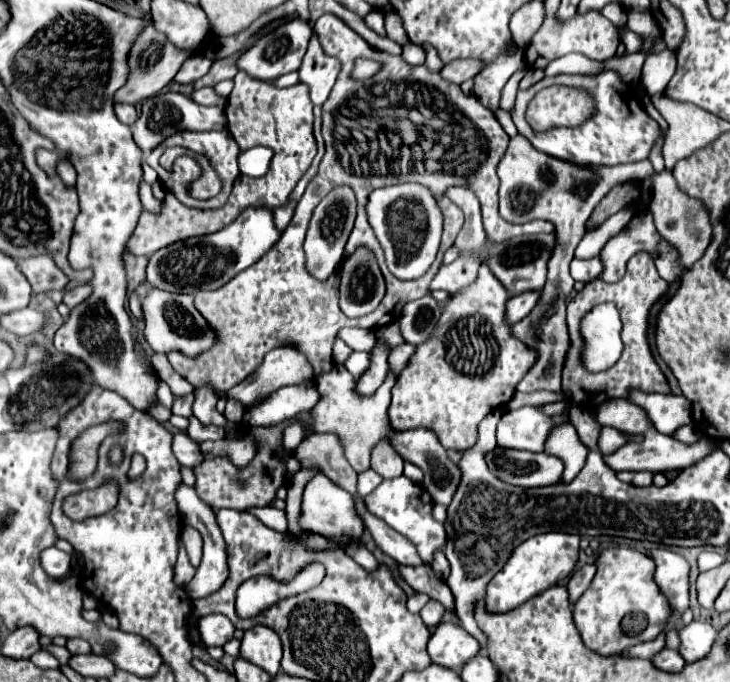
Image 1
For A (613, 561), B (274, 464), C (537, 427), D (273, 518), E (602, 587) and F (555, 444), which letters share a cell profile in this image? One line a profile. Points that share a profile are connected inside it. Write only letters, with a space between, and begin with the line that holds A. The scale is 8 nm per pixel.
A E
B
C
D
F

